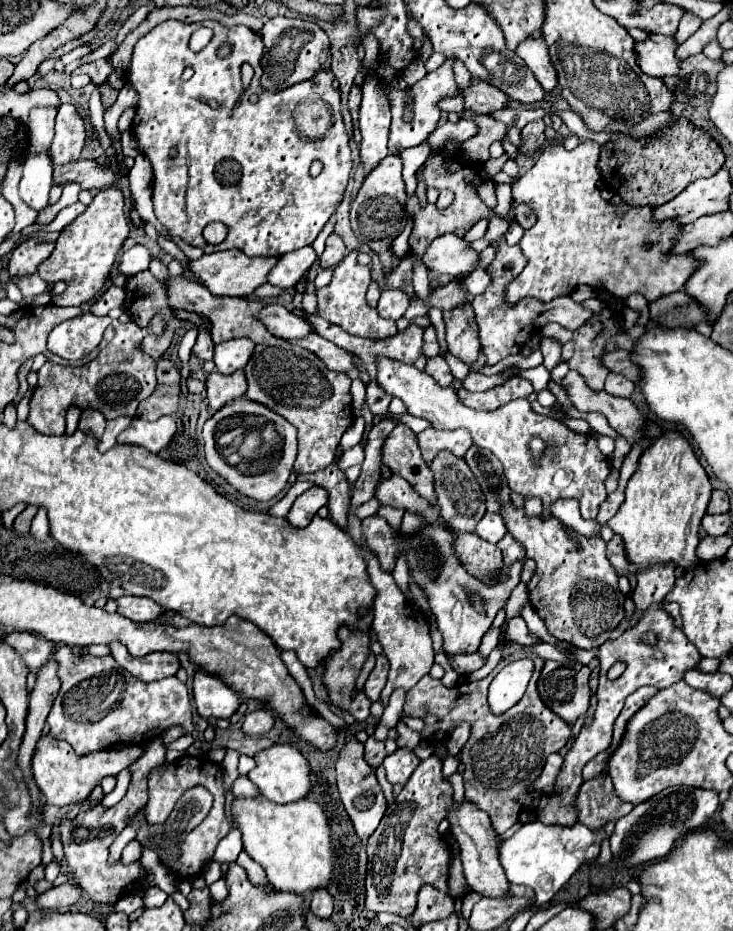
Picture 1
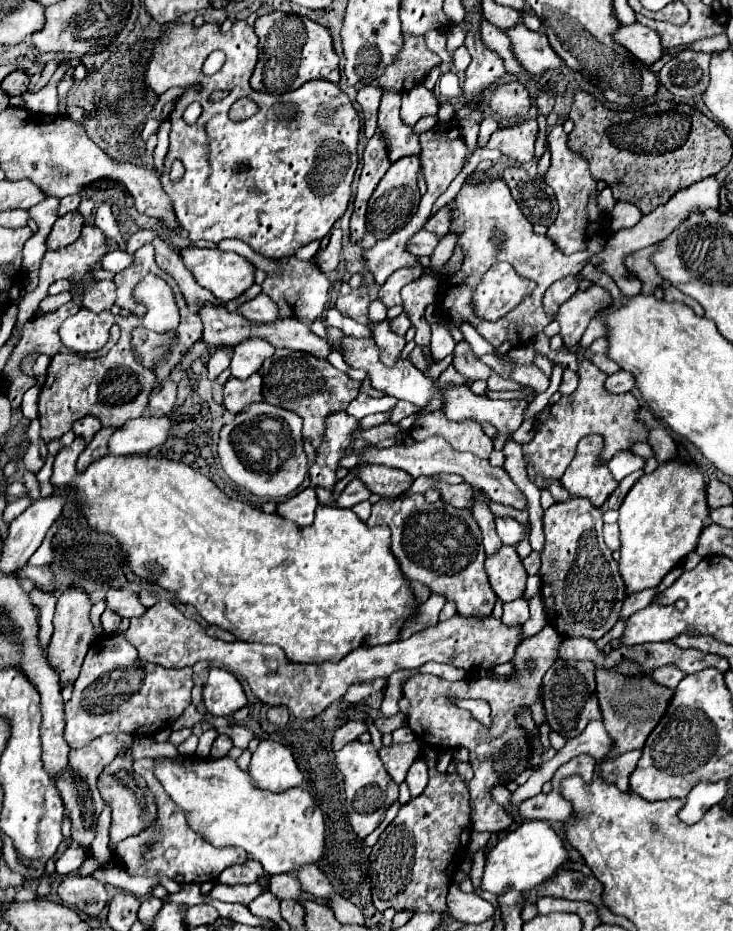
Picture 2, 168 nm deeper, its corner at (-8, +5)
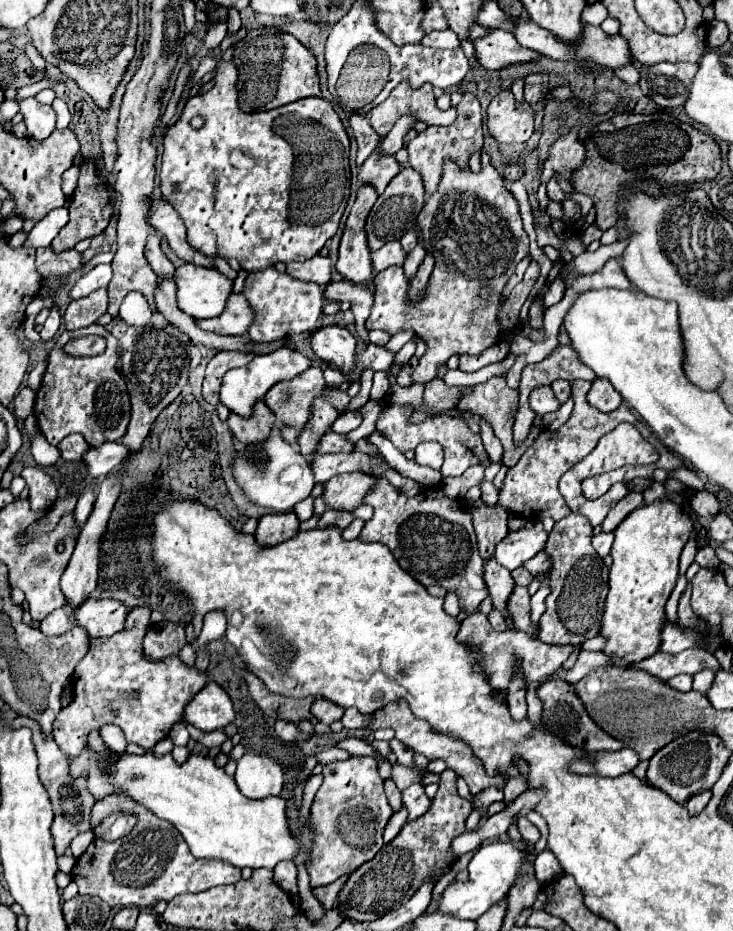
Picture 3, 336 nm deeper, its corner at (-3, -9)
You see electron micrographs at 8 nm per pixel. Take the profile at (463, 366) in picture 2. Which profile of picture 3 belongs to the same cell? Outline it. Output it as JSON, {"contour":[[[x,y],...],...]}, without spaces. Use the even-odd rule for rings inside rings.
{"contour":[[[494,376],[494,378],[490,378],[488,382],[484,382],[484,384],[480,384],[480,386],[474,386],[472,392],[468,392],[466,396],[462,396],[462,400],[460,400],[460,404],[458,404],[458,410],[462,410],[462,412],[472,412],[472,414],[484,418],[484,420],[492,426],[496,438],[498,438],[498,440],[502,442],[502,446],[504,446],[504,464],[506,464],[508,468],[512,468],[512,466],[520,460],[520,456],[526,452],[526,448],[528,448],[530,444],[534,444],[536,436],[540,434],[540,428],[538,428],[536,424],[532,424],[528,438],[526,438],[522,444],[516,444],[516,442],[514,442],[512,426],[514,426],[514,418],[516,418],[516,412],[518,412],[518,392],[512,390],[512,388],[508,388],[508,384],[506,384],[504,378],[496,378],[496,376]]]}

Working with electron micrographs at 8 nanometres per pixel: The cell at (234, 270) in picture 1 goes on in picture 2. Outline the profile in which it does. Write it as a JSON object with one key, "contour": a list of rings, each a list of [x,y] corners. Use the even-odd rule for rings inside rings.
{"contour":[[[185,248],[181,250],[185,266],[191,270],[191,274],[197,278],[197,282],[211,290],[221,302],[229,302],[237,296],[241,296],[247,288],[255,284],[255,266],[245,260],[243,256],[235,252],[221,252],[221,250],[199,250],[199,248]]]}

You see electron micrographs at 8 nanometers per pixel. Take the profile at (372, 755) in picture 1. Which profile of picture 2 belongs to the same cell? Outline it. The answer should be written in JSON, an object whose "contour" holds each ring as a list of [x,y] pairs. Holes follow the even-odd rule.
{"contour":[[[409,742],[409,744],[391,744],[391,746],[383,746],[379,750],[379,756],[385,764],[385,770],[389,772],[389,776],[401,784],[405,780],[405,774],[409,770],[409,766],[413,764],[413,758],[417,758],[421,754],[423,746],[419,748],[419,742]]]}

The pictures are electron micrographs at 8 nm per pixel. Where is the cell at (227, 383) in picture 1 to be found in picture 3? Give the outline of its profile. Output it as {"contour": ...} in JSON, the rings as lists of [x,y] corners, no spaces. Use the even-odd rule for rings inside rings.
{"contour":[[[262,400],[256,402],[254,414],[250,418],[240,418],[236,414],[230,414],[228,418],[228,426],[234,438],[240,440],[242,444],[256,444],[260,440],[266,440],[274,424],[276,424],[276,416],[272,416],[272,412]]]}

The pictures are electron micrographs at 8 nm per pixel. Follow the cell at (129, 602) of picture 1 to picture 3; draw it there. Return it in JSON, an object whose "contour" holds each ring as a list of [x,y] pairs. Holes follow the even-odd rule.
{"contour":[[[88,598],[74,610],[76,624],[88,632],[90,638],[114,636],[124,628],[128,608],[118,600]]]}

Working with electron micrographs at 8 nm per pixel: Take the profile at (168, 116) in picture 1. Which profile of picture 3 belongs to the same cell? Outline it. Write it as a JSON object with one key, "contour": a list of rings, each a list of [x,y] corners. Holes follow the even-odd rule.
{"contour":[[[220,60],[212,80],[214,86],[202,96],[192,96],[180,120],[168,128],[160,170],[162,194],[170,204],[174,200],[174,208],[188,228],[192,248],[206,256],[236,258],[246,272],[262,270],[276,262],[304,262],[316,256],[326,240],[336,234],[346,208],[350,196],[348,134],[332,104],[324,98],[304,98],[270,112],[242,112],[238,108],[238,92],[234,90],[236,76],[234,62]],[[192,116],[204,116],[206,124],[194,130],[190,126]]]}

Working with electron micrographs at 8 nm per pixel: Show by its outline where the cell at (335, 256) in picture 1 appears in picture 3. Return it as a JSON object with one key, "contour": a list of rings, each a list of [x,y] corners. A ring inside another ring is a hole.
{"contour":[[[318,254],[306,262],[290,262],[286,264],[286,274],[302,282],[316,282],[324,286],[330,282],[330,258]]]}

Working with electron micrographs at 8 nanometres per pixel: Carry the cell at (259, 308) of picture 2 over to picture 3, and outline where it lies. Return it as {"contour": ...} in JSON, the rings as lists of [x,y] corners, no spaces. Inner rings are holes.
{"contour":[[[232,292],[232,296],[228,298],[228,304],[220,316],[208,318],[208,320],[196,320],[196,322],[200,324],[200,328],[216,332],[216,334],[244,336],[252,320],[254,320],[254,312],[248,308],[246,298],[242,294]]]}

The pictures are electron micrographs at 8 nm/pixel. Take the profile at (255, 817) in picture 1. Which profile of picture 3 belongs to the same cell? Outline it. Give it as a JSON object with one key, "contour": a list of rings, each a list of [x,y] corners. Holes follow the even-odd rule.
{"contour":[[[86,746],[84,752],[80,752],[80,756],[74,756],[70,760],[70,774],[72,778],[86,776],[88,792],[92,794],[94,800],[102,800],[110,794],[126,794],[136,804],[154,812],[158,818],[168,820],[184,836],[184,840],[190,846],[190,852],[196,858],[218,858],[238,868],[250,866],[250,868],[272,870],[280,860],[292,860],[302,850],[300,842],[288,832],[286,802],[280,796],[270,796],[264,800],[250,800],[242,796],[234,778],[228,776],[224,768],[216,766],[214,760],[204,754],[190,754],[184,764],[178,764],[170,752],[164,756],[156,756],[152,752],[146,752],[142,756],[132,756],[126,752],[116,754],[110,750],[104,750],[104,754],[98,754],[90,746]],[[100,756],[106,756],[106,758],[112,756],[114,762],[108,768],[100,768]]]}

